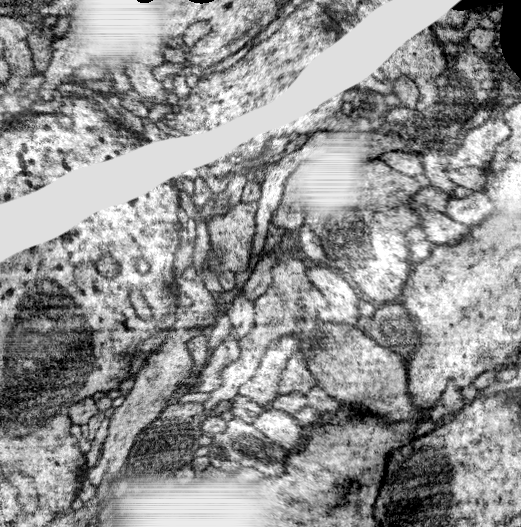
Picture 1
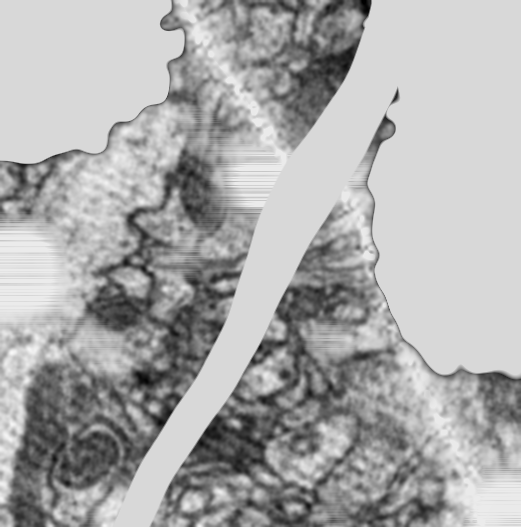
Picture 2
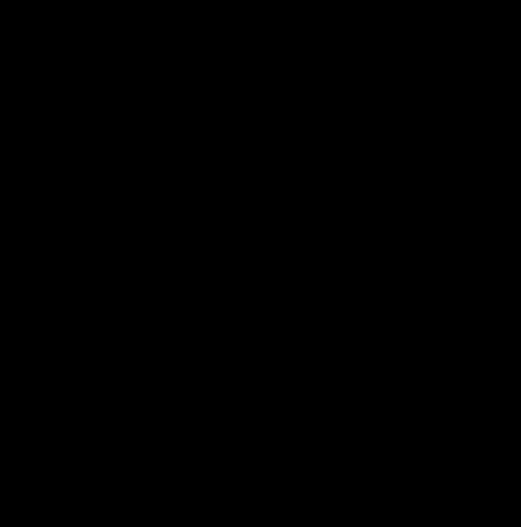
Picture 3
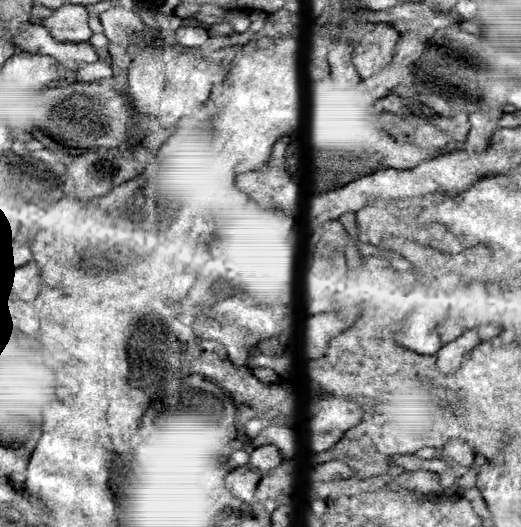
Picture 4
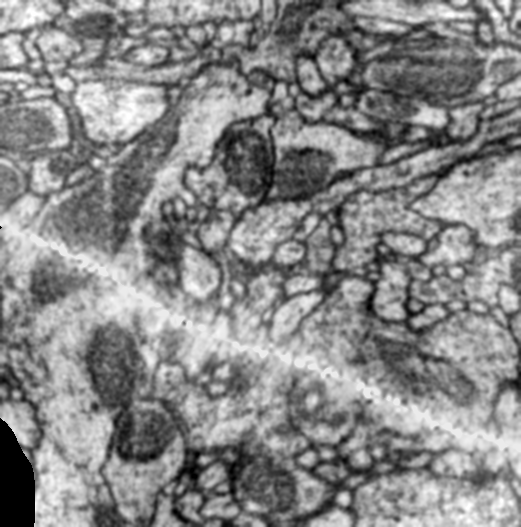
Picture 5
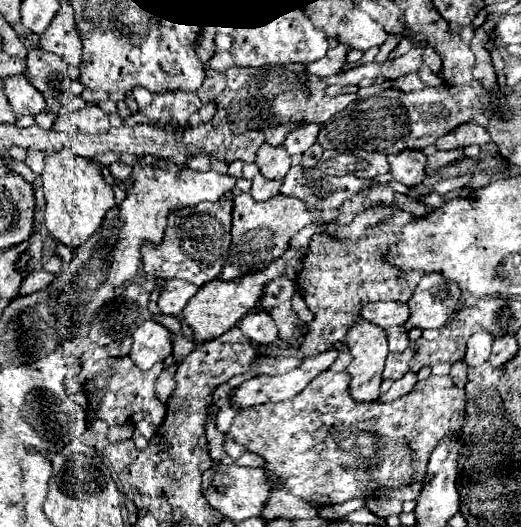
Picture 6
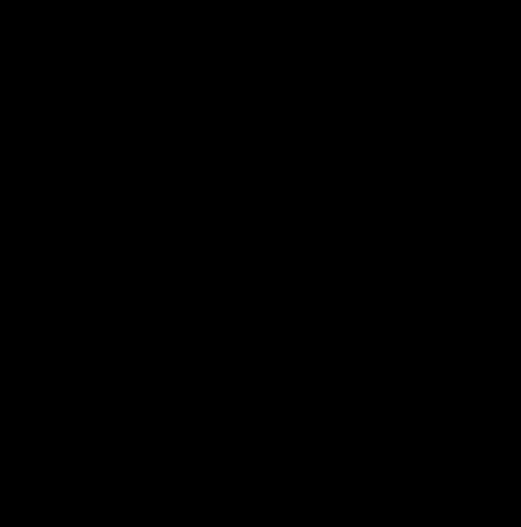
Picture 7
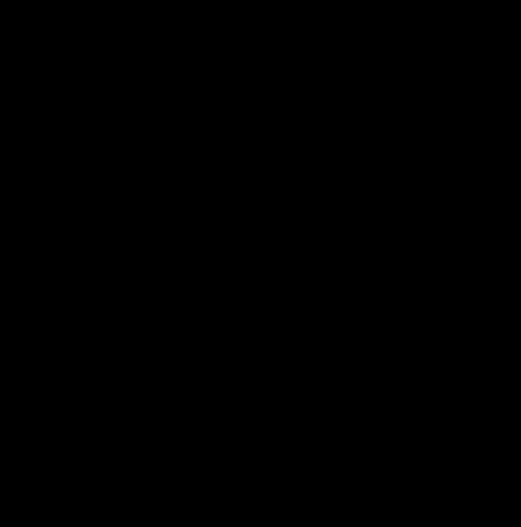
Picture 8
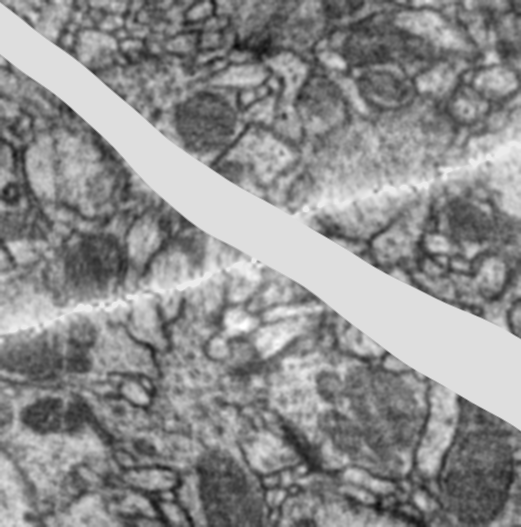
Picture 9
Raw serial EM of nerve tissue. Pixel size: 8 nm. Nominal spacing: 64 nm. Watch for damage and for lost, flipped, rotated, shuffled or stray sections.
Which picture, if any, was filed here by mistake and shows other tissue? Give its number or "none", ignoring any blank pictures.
1

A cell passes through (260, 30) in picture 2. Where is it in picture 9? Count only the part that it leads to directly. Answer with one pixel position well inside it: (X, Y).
(328, 58)

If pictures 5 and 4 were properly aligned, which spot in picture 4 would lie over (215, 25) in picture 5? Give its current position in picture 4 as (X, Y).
(266, 13)

